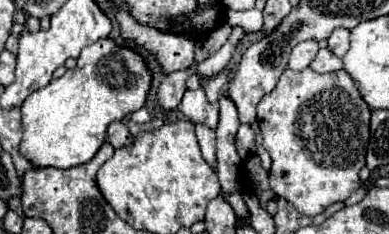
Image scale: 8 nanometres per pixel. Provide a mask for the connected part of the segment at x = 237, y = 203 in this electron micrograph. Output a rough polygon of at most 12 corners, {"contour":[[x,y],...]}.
{"contour":[[240,193],[226,197],[238,217],[248,217]]}

